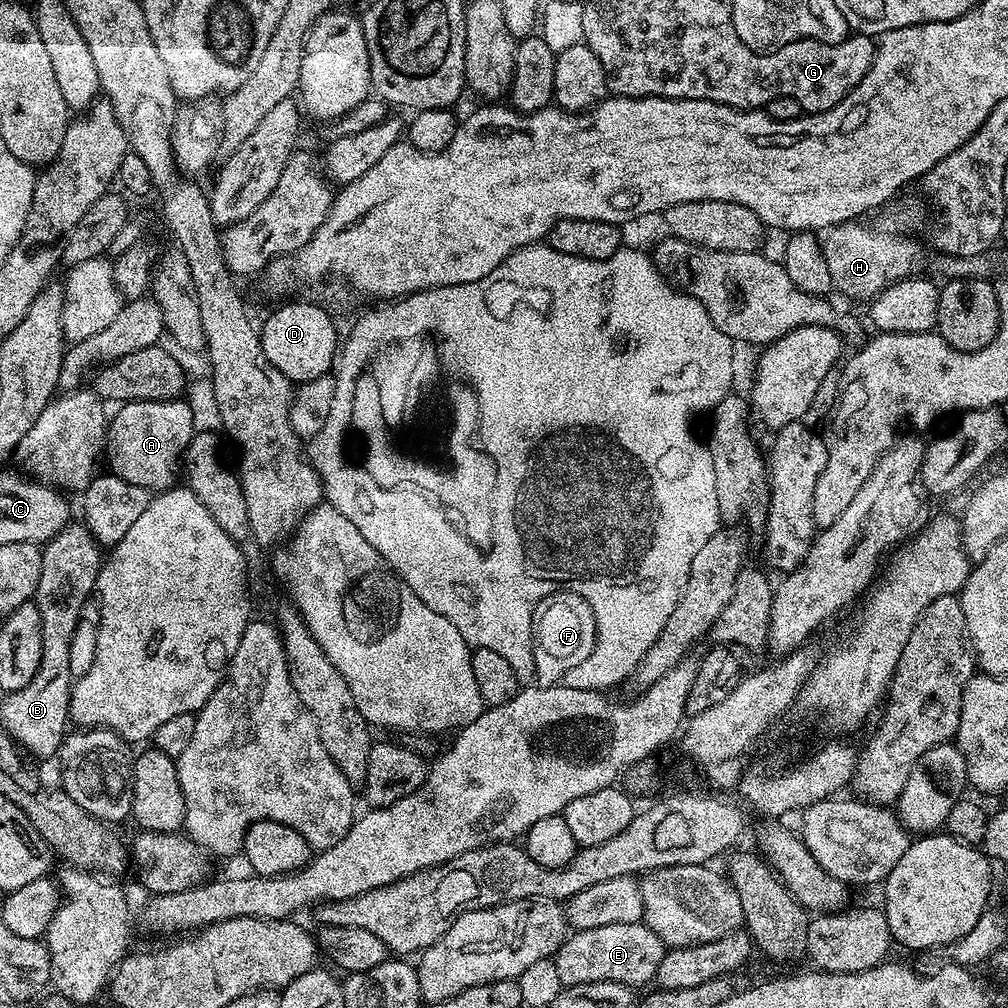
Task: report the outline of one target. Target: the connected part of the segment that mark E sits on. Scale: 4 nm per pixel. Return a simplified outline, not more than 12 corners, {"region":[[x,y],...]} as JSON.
{"region":[[643,922],[573,931],[561,985],[656,979],[666,945]]}

